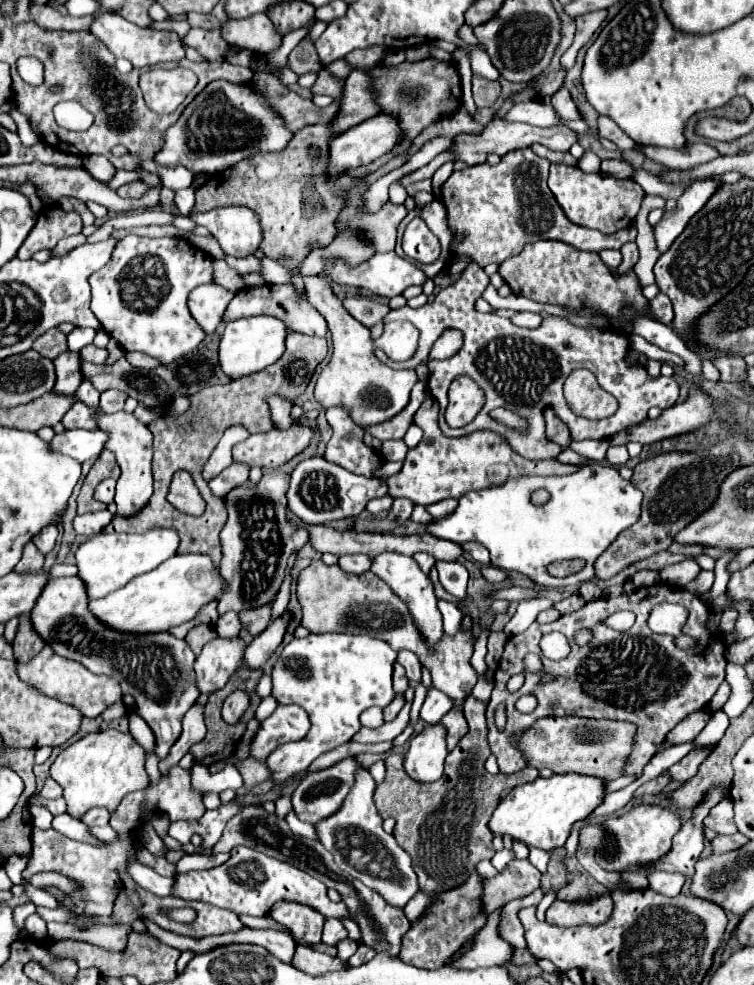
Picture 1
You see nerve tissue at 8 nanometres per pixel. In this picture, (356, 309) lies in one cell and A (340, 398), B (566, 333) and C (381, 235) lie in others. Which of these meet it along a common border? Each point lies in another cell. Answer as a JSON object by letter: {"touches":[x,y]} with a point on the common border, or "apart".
{"A":{"touches":[351,314]},"B":{"touches":[381,319]},"C":"apart"}

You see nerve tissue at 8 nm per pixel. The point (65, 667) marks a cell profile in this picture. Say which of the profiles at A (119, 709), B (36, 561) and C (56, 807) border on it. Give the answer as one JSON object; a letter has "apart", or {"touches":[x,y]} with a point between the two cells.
{"A":{"touches":[109,705]},"B":"apart","C":"apart"}

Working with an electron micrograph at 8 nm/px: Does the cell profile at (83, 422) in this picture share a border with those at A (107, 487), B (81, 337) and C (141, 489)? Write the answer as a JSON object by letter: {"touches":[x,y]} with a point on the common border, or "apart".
{"A":"apart","B":"apart","C":{"touches":[89,409]}}

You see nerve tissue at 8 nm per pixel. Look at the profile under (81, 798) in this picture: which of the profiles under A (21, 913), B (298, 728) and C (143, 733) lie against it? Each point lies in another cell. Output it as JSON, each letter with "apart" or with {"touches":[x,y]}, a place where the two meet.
{"A":"apart","B":"apart","C":{"touches":[137,741]}}

